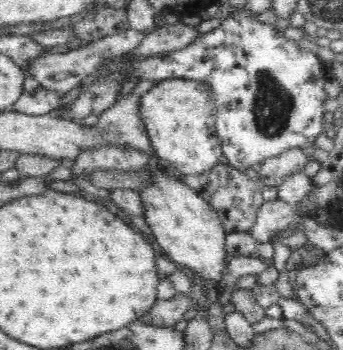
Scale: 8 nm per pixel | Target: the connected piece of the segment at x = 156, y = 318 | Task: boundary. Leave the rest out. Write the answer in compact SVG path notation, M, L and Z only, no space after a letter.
M177 293L173 299L167 301L158 299L146 317L148 317L148 323L153 327L174 327L178 321L183 319L183 315L189 309L190 296Z

